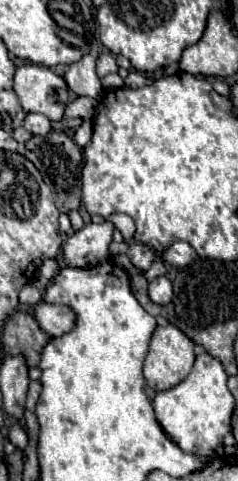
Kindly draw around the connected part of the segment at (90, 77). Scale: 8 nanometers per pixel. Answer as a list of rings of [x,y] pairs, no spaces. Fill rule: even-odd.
[[[84,55],[80,61],[72,63],[64,73],[64,79],[70,91],[76,95],[98,97],[98,93],[102,91],[100,79],[96,75],[96,59],[92,55]]]

